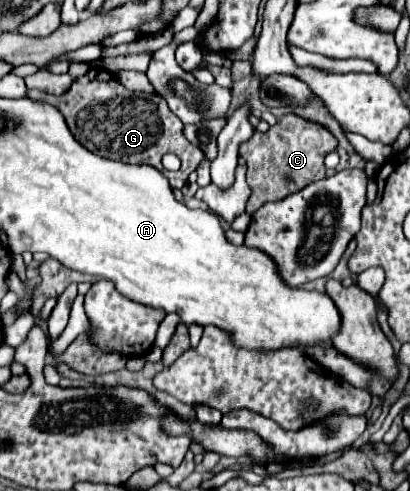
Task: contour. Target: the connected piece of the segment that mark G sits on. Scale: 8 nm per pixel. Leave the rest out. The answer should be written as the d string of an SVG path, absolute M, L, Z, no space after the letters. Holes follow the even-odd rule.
M91 67L87 75L77 77L71 89L61 97L53 97L35 89L31 89L27 95L33 101L43 101L57 107L63 113L73 137L91 153L123 163L147 163L159 169L175 189L181 189L187 183L189 173L195 171L203 159L203 151L183 137L183 123L169 111L161 95L127 91L121 87L117 77L107 73L103 67ZM165 153L175 153L181 159L179 171L169 173L163 169L161 157Z

